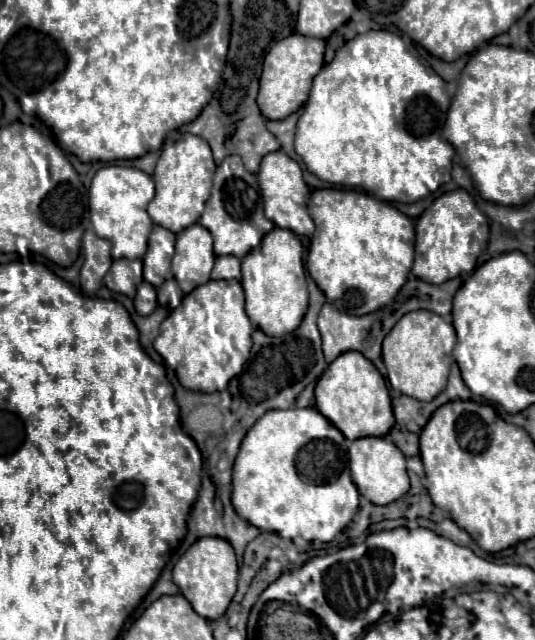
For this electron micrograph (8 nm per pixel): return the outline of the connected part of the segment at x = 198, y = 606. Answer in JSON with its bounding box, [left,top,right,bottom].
[174,538,238,620]

